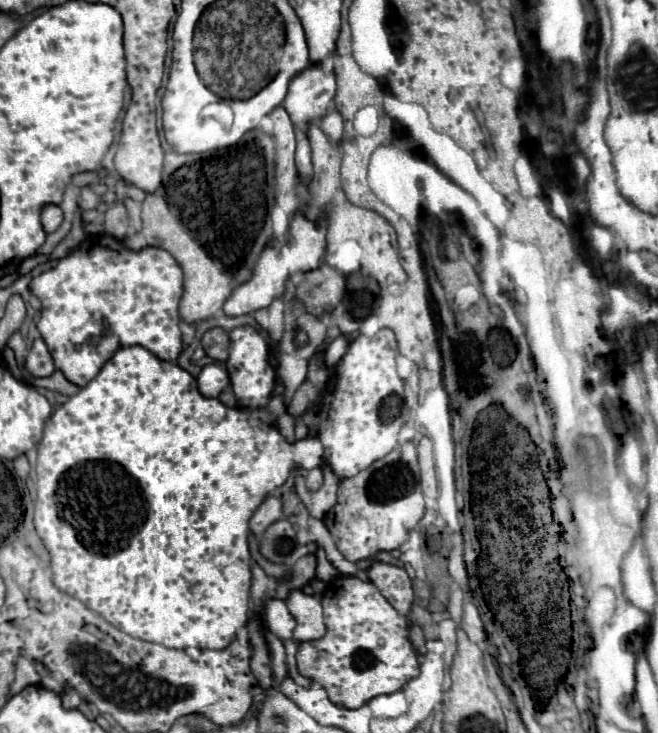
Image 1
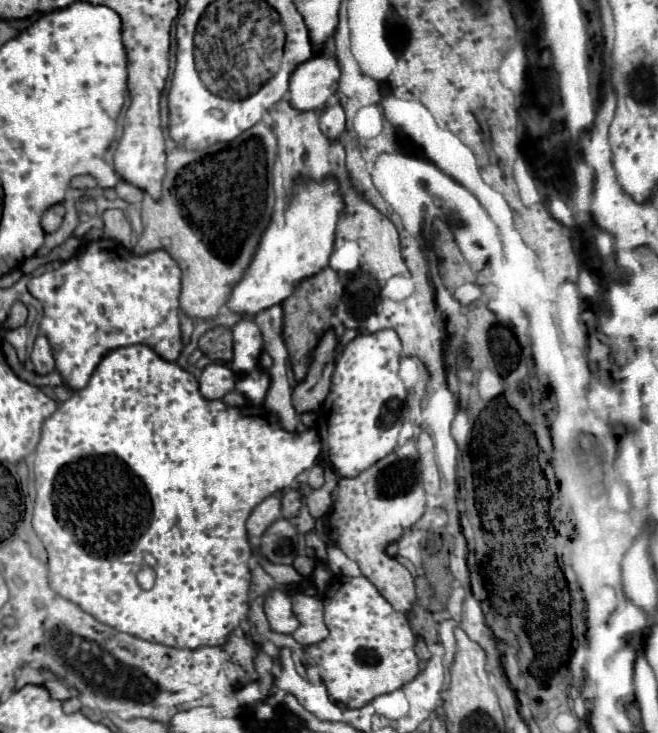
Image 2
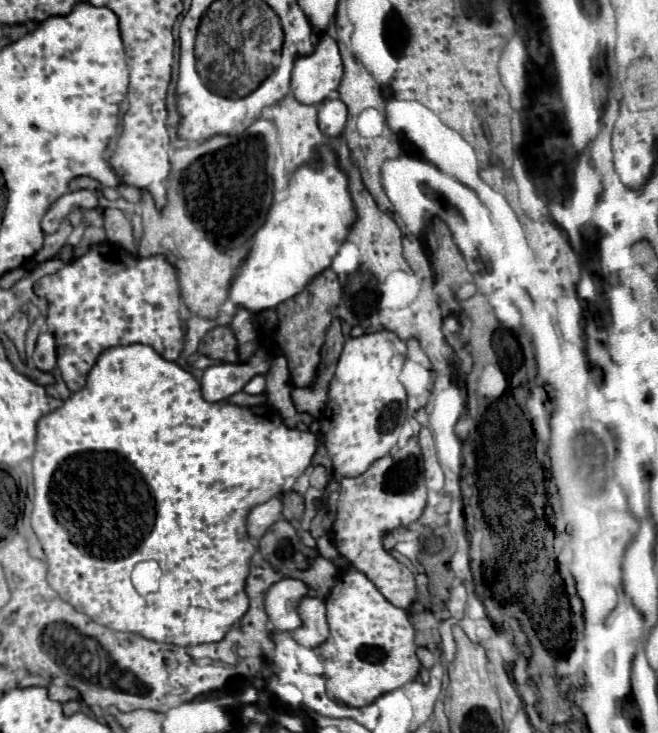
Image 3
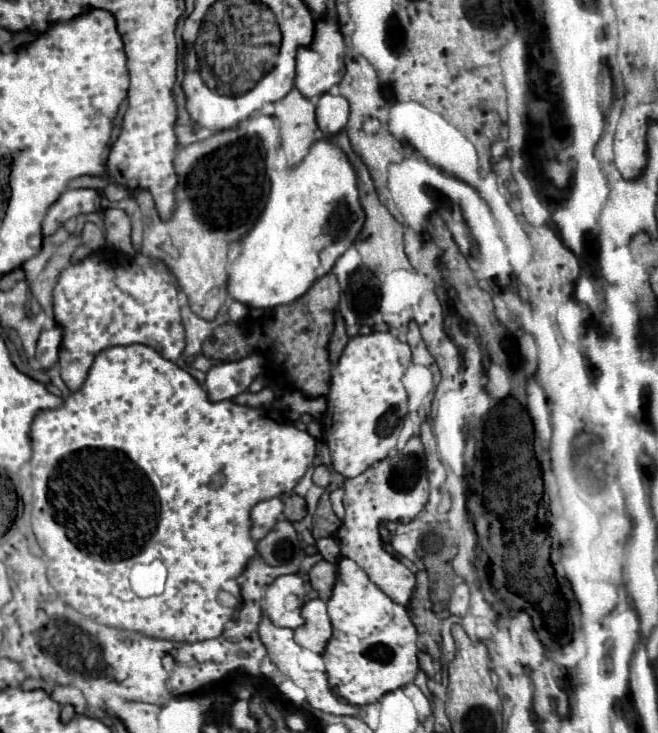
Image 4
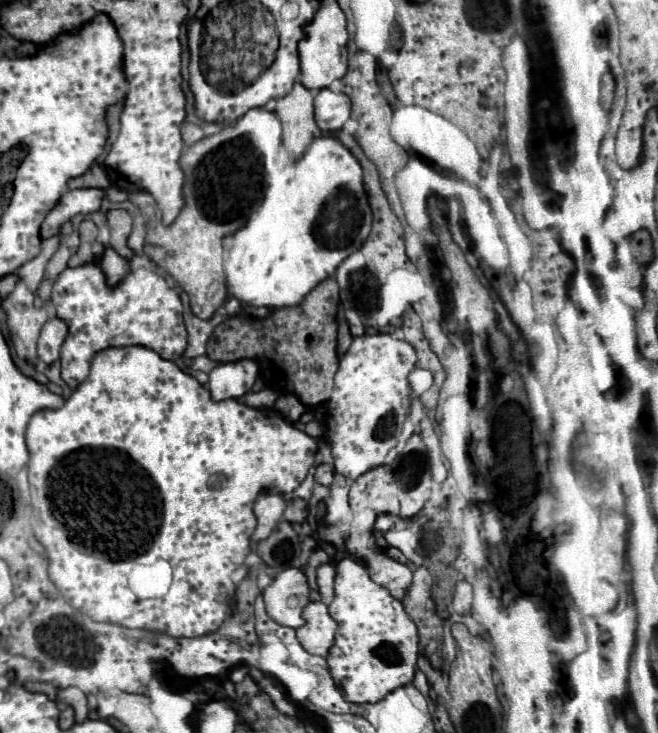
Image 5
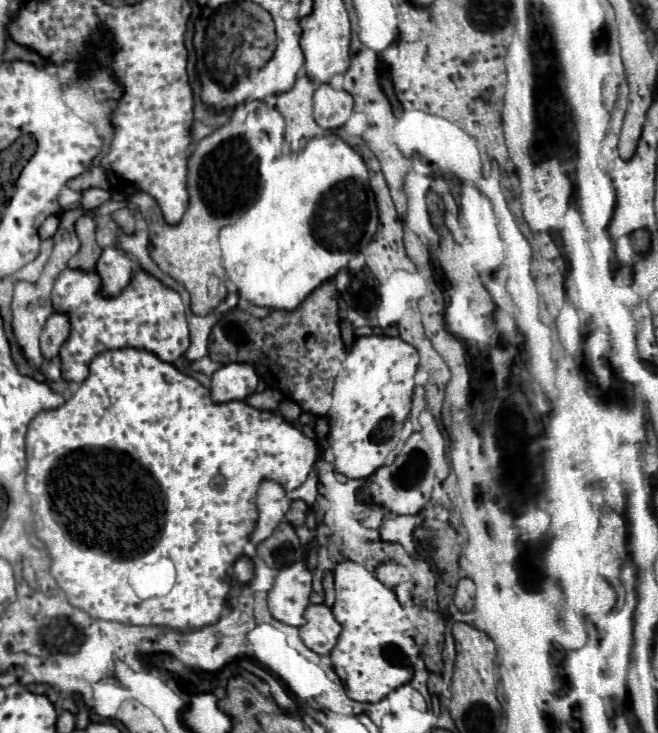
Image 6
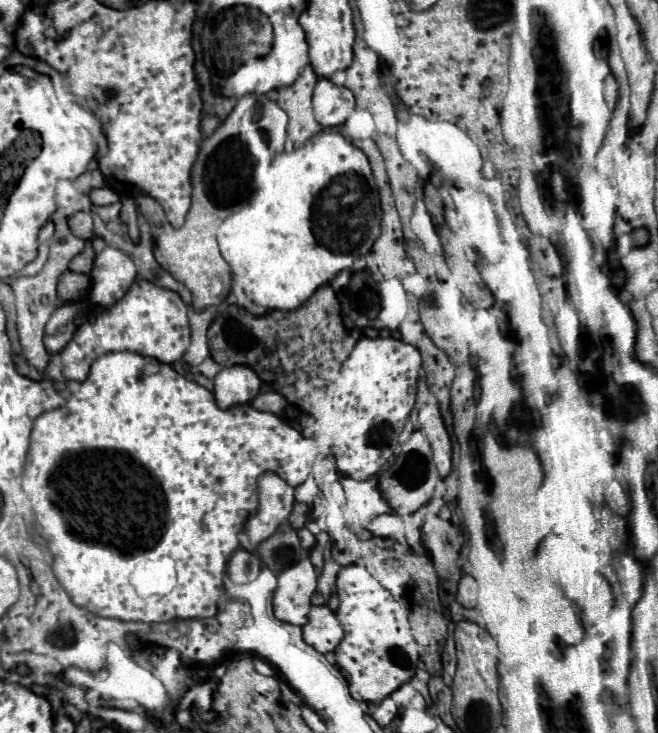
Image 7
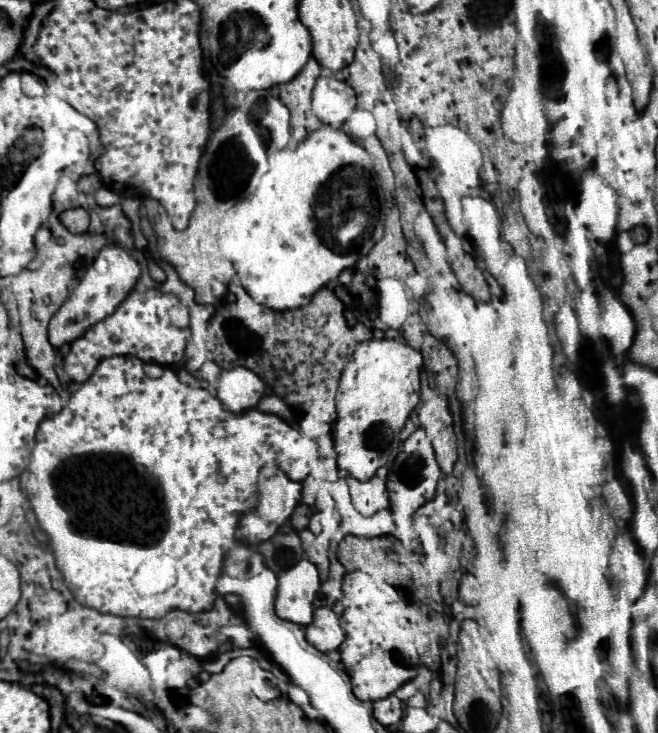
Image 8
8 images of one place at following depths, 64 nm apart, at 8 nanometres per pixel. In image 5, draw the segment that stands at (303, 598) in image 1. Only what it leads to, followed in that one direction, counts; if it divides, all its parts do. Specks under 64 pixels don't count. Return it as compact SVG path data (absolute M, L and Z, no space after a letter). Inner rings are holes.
M310 602L302 612L306 624L296 630L298 642L316 656L326 656L328 650L334 644L334 636L338 630L338 624L328 614L326 604L322 602Z

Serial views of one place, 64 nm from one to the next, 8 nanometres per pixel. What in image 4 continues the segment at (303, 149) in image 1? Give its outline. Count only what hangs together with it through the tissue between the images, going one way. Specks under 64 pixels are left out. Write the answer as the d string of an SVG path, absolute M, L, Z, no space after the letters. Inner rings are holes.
M320 18L316 20L314 26L314 38L308 46L298 48L298 58L296 58L296 88L312 98L328 92L334 84L338 84L344 76L344 36L340 32L340 24L330 18Z

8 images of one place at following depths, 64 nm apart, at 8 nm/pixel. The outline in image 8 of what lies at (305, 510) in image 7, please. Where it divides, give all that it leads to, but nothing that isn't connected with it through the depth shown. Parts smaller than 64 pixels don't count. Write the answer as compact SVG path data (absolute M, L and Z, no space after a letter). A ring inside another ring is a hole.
M298 504L296 510L294 510L294 514L292 514L292 518L290 518L290 522L292 522L292 526L296 530L304 530L304 528L308 528L310 516L312 516L312 510L306 504Z

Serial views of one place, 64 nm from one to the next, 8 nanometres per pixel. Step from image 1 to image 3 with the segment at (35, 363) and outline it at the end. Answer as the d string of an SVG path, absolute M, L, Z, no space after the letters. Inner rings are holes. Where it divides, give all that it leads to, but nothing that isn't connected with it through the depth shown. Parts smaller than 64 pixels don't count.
M44 332L38 336L34 362L42 372L52 372L56 368L56 338L52 332Z

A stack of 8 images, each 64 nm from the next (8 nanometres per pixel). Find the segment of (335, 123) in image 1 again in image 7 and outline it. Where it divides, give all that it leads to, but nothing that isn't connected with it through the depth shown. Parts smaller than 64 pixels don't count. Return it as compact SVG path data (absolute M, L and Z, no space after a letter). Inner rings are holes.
M328 78L318 80L312 100L314 100L314 110L320 114L330 110L336 112L340 108L344 108L348 114L354 110L354 94L344 86L336 86Z

